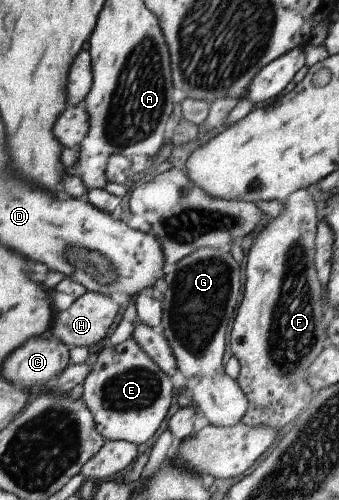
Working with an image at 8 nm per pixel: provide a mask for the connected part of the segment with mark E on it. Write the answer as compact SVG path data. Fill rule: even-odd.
M135 337L115 346L103 347L83 388L84 401L93 411L98 431L106 440L129 441L137 446L155 436L175 398L171 375L149 356Z

